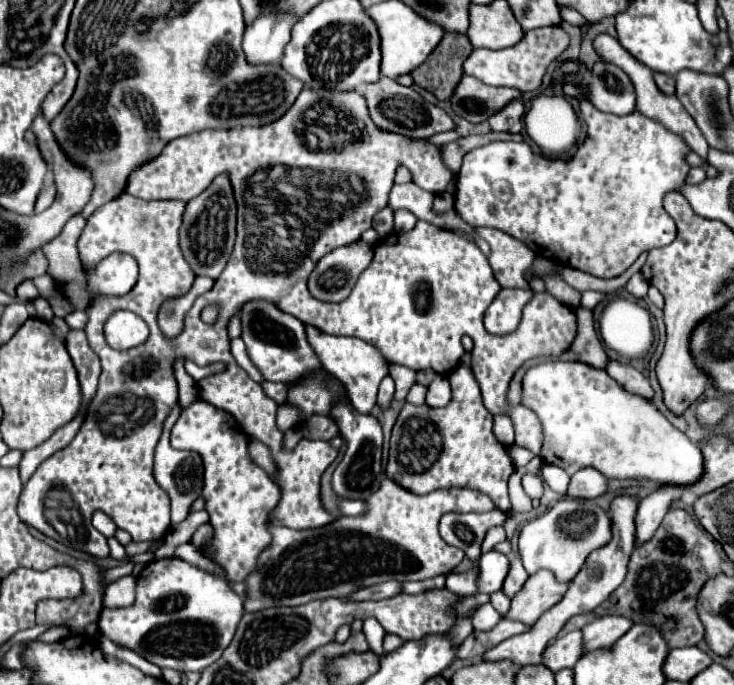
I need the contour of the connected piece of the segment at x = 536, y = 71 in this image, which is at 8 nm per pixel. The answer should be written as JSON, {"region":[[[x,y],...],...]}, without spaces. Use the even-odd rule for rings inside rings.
{"region":[[[559,26],[537,28],[537,30],[529,30],[517,46],[503,48],[503,50],[489,50],[489,48],[473,50],[471,56],[465,60],[463,68],[465,68],[465,74],[475,76],[489,86],[509,86],[509,88],[517,88],[521,92],[531,92],[541,86],[547,66],[567,46],[569,46],[569,34],[565,30],[561,30]],[[499,82],[507,82],[507,84],[499,84]]]}

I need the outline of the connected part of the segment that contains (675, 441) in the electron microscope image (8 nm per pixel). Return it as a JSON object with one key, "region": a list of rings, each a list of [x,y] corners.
{"region":[[[561,360],[533,366],[523,378],[523,406],[531,408],[543,424],[543,462],[563,468],[569,476],[581,468],[595,468],[607,478],[645,478],[659,486],[693,486],[705,474],[701,448],[679,432],[651,402],[625,394],[605,370],[593,370],[591,366],[581,366],[581,362]]]}

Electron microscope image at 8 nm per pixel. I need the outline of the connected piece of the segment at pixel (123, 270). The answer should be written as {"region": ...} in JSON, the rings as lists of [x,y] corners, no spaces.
{"region":[[[109,254],[95,268],[83,266],[89,304],[97,296],[125,296],[137,284],[137,262],[129,254]]]}

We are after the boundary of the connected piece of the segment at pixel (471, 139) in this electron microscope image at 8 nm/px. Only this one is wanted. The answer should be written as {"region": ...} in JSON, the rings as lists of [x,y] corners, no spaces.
{"region":[[[489,132],[489,134],[481,134],[481,136],[465,136],[465,138],[459,138],[455,142],[449,142],[443,146],[443,158],[445,158],[445,164],[457,172],[461,168],[461,162],[463,162],[463,156],[475,148],[481,148],[489,142],[497,142],[497,140],[515,140],[515,142],[521,142],[521,134],[497,134],[497,132]]]}

